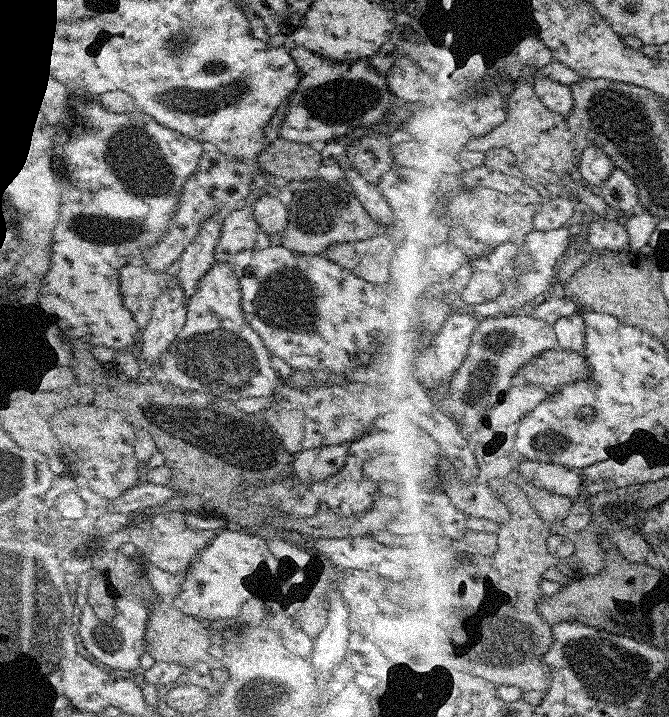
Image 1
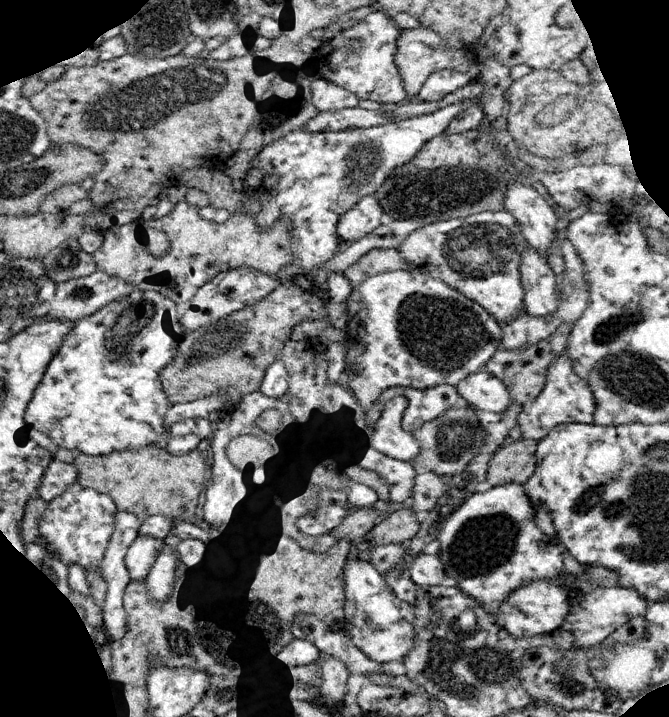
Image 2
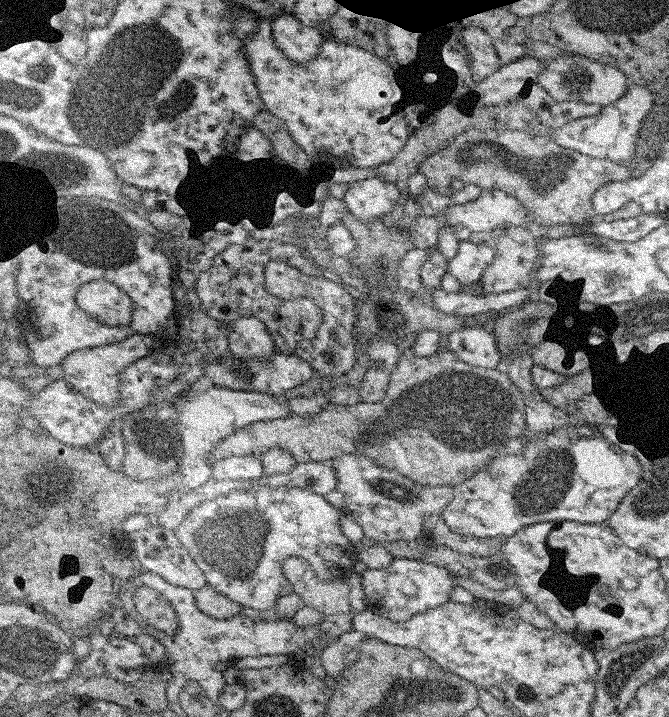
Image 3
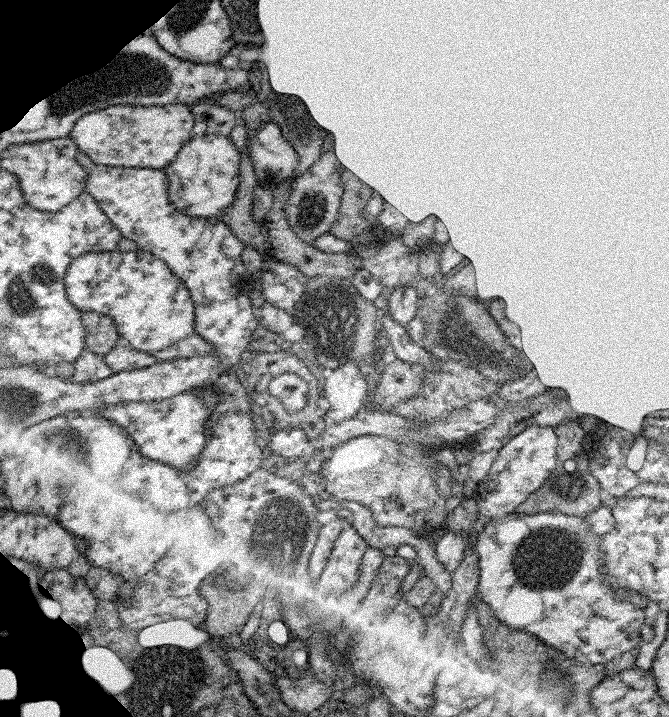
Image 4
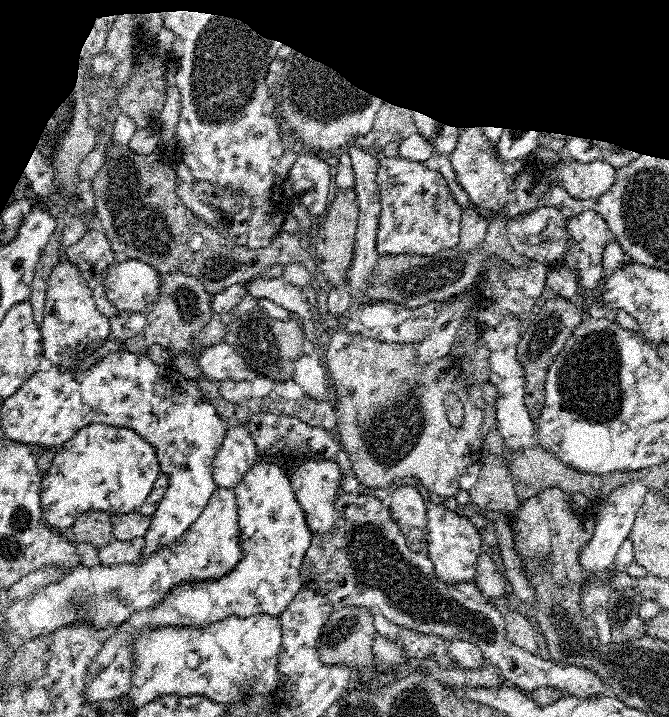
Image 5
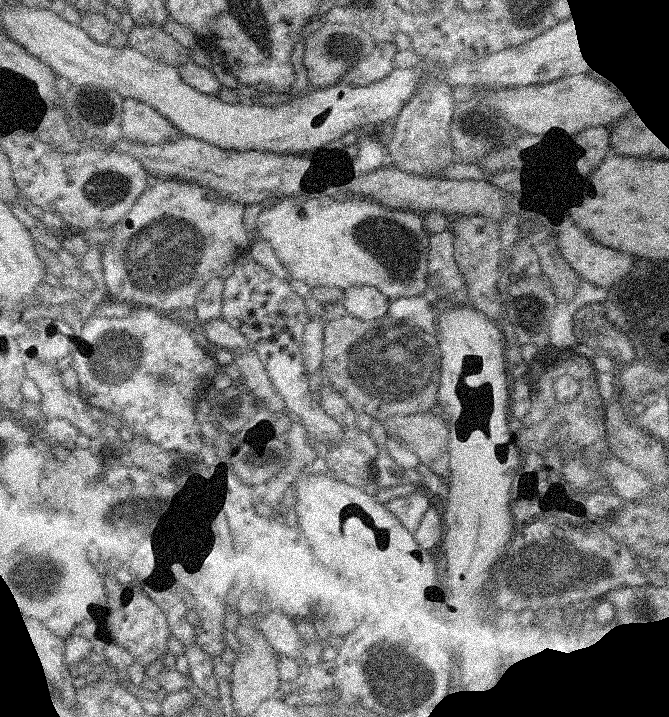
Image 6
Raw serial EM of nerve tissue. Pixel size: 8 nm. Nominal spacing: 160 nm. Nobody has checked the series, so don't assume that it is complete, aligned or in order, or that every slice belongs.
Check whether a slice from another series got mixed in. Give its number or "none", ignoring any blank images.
6

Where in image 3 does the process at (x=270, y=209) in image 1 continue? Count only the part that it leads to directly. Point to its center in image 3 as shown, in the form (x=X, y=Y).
(x=248, y=339)

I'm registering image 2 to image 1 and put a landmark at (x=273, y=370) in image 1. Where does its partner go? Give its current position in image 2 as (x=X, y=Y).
(x=428, y=265)

